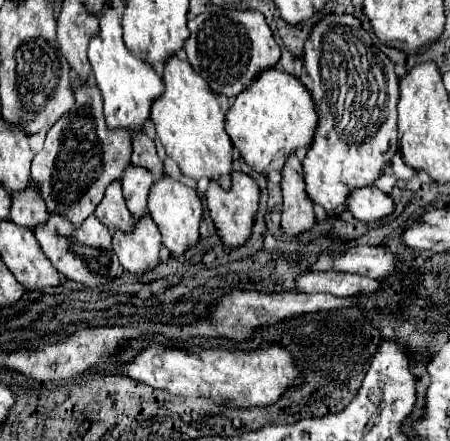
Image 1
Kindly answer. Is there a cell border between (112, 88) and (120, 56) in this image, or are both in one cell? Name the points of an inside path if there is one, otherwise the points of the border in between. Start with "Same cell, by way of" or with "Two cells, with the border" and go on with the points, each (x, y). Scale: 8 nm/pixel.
Same cell, by way of (120, 72)

